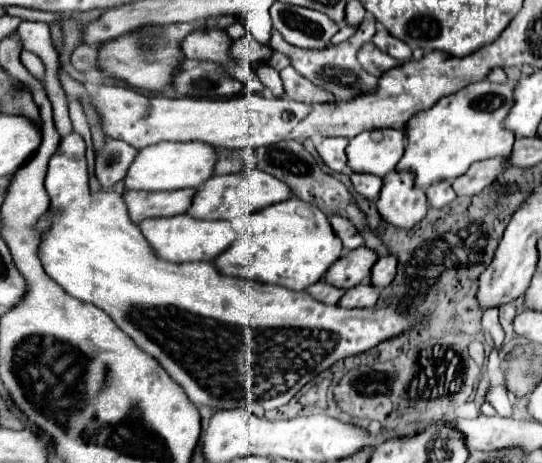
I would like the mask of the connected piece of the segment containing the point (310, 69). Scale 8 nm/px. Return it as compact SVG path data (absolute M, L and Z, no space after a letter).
M368 16L368 18L364 18L362 26L358 28L358 32L356 32L352 38L348 38L346 42L342 42L342 44L338 44L338 46L326 48L326 50L322 50L322 52L294 48L294 46L290 46L286 40L282 40L282 36L278 36L278 32L274 32L274 30L272 30L270 46L272 46L272 50L284 52L286 56L290 56L292 66L294 66L302 76L306 76L312 84L316 84L316 86L324 88L326 92L334 94L334 98L338 98L338 100L350 100L350 96L358 96L358 92L366 92L366 88L374 88L374 84L378 82L378 78L372 76L372 74L368 74L366 70L362 70L362 66L360 66L358 60L356 60L358 48L360 48L362 44L370 42L372 36L374 36L374 32L376 32L376 20L374 20L372 16Z

